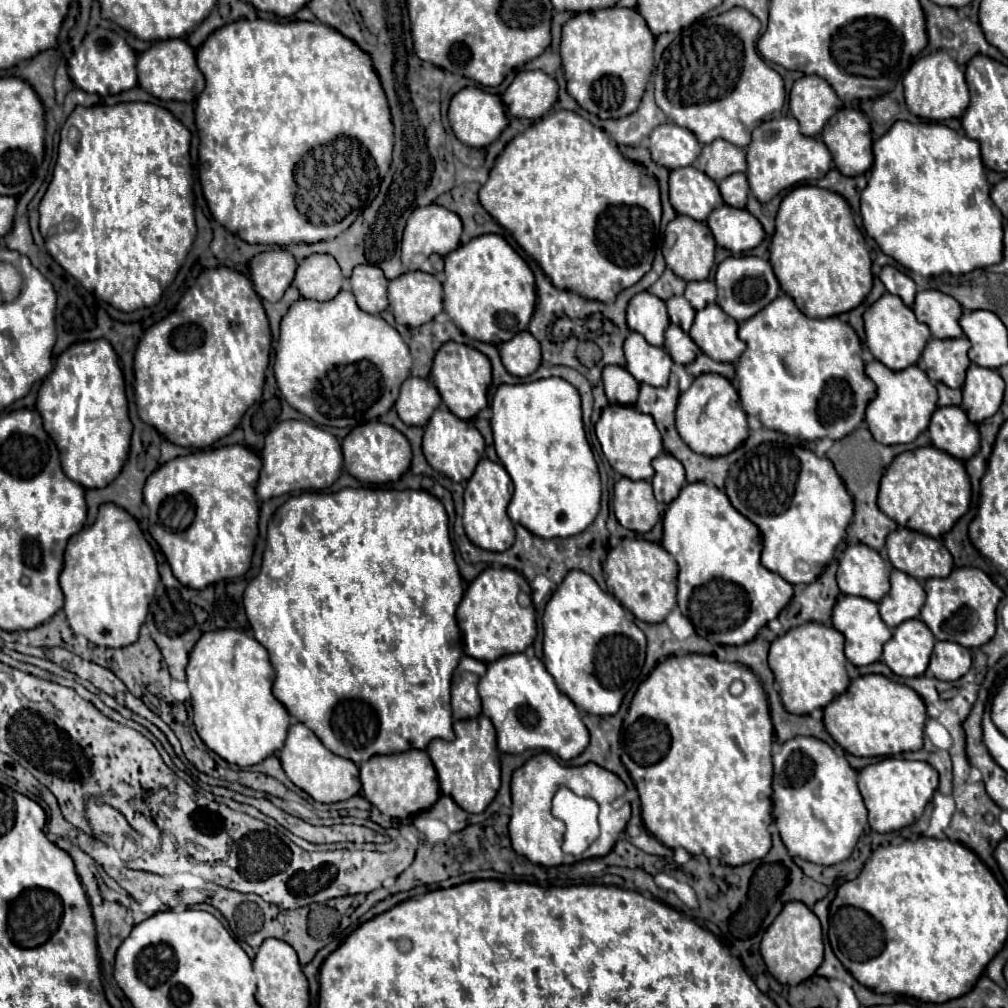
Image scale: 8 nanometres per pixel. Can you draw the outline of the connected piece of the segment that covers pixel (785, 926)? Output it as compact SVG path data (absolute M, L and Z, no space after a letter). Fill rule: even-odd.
M792 901L784 905L782 913L764 933L760 953L764 957L770 973L784 985L798 985L810 979L824 959L824 939L818 917L800 901Z

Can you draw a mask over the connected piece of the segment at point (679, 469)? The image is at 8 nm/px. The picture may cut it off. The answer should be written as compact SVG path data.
M662 453L652 461L652 467L656 469L656 475L652 479L656 501L658 503L674 501L686 483L684 465L678 459L674 459L670 453Z

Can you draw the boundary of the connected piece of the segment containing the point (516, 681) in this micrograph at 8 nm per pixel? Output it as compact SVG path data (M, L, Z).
M512 653L488 663L488 671L478 683L478 695L482 699L482 713L496 727L502 753L518 755L526 749L542 749L558 755L562 761L570 761L590 743L576 705L558 691L554 677L538 657L528 659L526 653Z

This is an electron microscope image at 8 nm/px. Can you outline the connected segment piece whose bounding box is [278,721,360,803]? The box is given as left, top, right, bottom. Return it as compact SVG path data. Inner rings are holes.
M300 721L294 723L288 731L288 739L282 747L282 751L278 753L280 763L286 771L286 775L292 779L292 783L300 789L304 789L314 801L320 803L336 803L336 801L344 801L354 797L356 793L360 793L360 773L358 767L344 759L334 755L332 751L328 751L320 739Z

